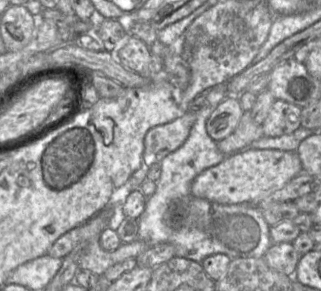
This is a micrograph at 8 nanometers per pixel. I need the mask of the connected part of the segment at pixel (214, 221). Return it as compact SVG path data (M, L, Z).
M226 84L207 90L206 99L210 106L196 112L196 120L186 141L161 161L162 172L156 182L156 191L147 197L146 208L138 219L138 239L150 247L168 243L175 247L176 257L201 263L214 254L225 254L230 259L263 258L273 245L271 226L260 207L251 204L218 204L195 197L191 192L191 185L201 172L216 166L227 157L209 136L206 123L215 108L228 96Z

